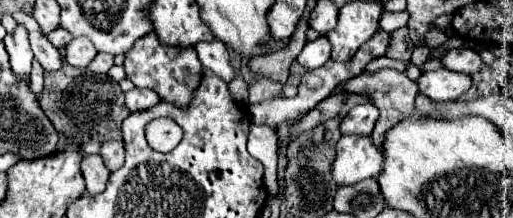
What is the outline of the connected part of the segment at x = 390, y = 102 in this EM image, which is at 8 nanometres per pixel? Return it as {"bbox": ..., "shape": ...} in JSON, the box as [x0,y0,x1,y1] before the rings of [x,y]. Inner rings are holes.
{"bbox":[341,68,419,148],"shape":[[[381,68],[377,72],[365,72],[363,70],[359,76],[345,82],[341,86],[341,90],[365,94],[369,98],[369,102],[379,108],[379,120],[377,120],[375,130],[373,130],[373,142],[375,142],[377,148],[381,148],[387,128],[391,128],[391,124],[397,124],[403,116],[409,116],[415,110],[415,96],[419,92],[417,84],[413,80],[409,80],[405,72],[399,72],[399,70],[393,70],[393,68]]]}

